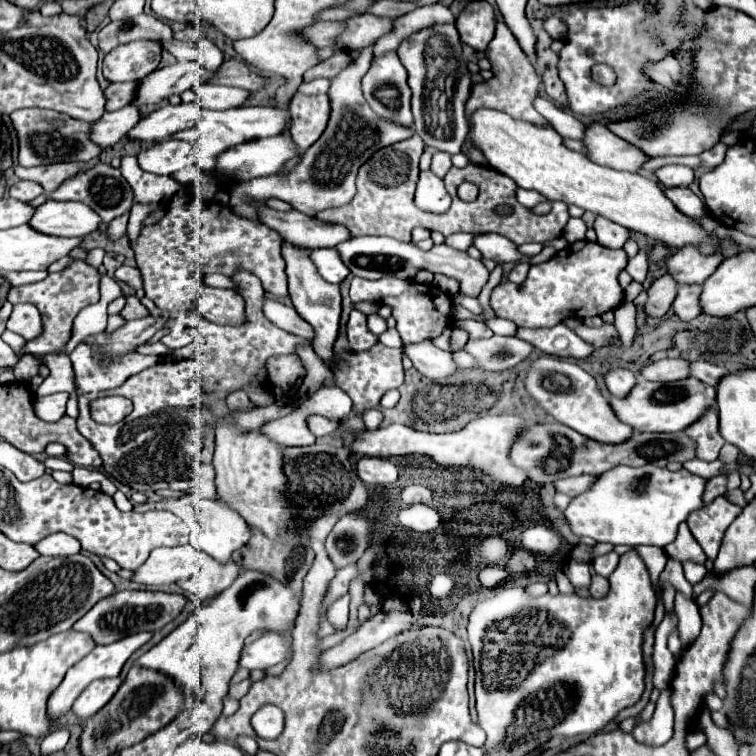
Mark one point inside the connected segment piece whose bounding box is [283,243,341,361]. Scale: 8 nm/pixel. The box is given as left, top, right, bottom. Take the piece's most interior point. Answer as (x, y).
(318, 302)

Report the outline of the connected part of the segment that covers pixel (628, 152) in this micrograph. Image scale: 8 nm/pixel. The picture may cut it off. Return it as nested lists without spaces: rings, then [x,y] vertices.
[[[593,123],[587,127],[583,143],[589,151],[589,157],[595,163],[607,165],[619,171],[637,173],[643,167],[643,163],[649,161],[649,157],[643,151],[639,151],[625,139],[619,139],[601,123]]]

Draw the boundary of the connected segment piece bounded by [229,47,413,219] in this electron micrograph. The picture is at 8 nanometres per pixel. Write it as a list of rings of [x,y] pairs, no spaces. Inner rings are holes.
[[[373,47],[361,49],[359,59],[355,59],[347,69],[343,69],[335,79],[331,79],[331,119],[317,143],[313,143],[299,165],[293,167],[287,175],[273,175],[273,177],[261,177],[251,181],[240,182],[230,191],[229,207],[239,217],[255,219],[259,207],[265,205],[268,197],[277,197],[281,201],[287,201],[293,209],[315,217],[323,209],[341,207],[351,203],[355,197],[355,179],[359,167],[379,149],[393,145],[397,141],[409,139],[413,135],[413,129],[381,121],[365,101],[361,93],[361,77],[367,73],[373,59]],[[257,189],[257,193],[252,193]],[[263,195],[263,196],[257,196]]]

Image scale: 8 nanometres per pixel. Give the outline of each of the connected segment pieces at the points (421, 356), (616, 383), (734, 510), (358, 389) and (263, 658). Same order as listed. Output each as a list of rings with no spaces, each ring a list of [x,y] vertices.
[[[431,341],[403,347],[403,351],[411,357],[413,367],[433,381],[451,377],[459,369],[459,365],[453,361],[453,355],[449,351],[437,349]]]
[[[613,369],[605,375],[605,385],[617,399],[623,399],[623,395],[627,395],[627,391],[635,387],[635,383],[637,383],[635,375],[627,369]]]
[[[717,497],[707,507],[693,511],[687,519],[689,531],[697,539],[697,543],[703,547],[707,559],[715,561],[717,551],[721,547],[721,539],[731,525],[731,521],[741,513],[741,507],[733,505],[725,497]]]
[[[381,343],[373,345],[369,351],[363,351],[363,353],[343,353],[341,355],[341,361],[337,363],[329,363],[333,375],[335,375],[335,381],[337,385],[349,393],[351,401],[353,401],[353,407],[357,409],[357,417],[351,417],[347,421],[341,423],[339,427],[339,433],[361,433],[365,431],[363,429],[363,411],[375,407],[379,403],[379,399],[389,391],[389,389],[397,389],[403,385],[403,365],[401,365],[401,355],[403,351],[401,349],[389,349]]]
[[[269,633],[243,649],[239,665],[247,667],[249,671],[251,669],[269,669],[277,663],[291,659],[291,655],[293,655],[293,649],[281,635]]]

